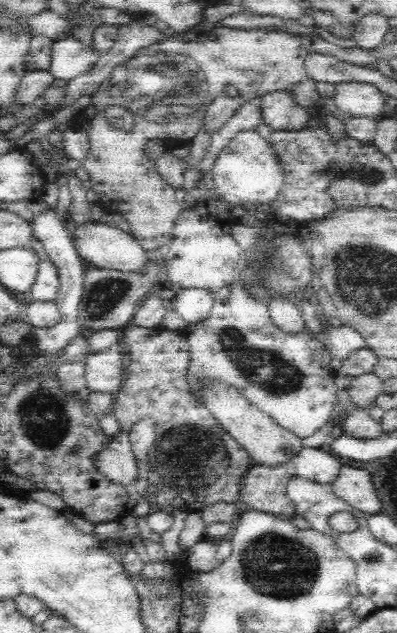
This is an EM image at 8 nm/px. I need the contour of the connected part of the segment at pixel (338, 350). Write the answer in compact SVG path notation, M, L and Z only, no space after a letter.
M323 326L319 329L317 338L325 343L332 359L344 361L357 349L366 348L364 338L352 327Z

